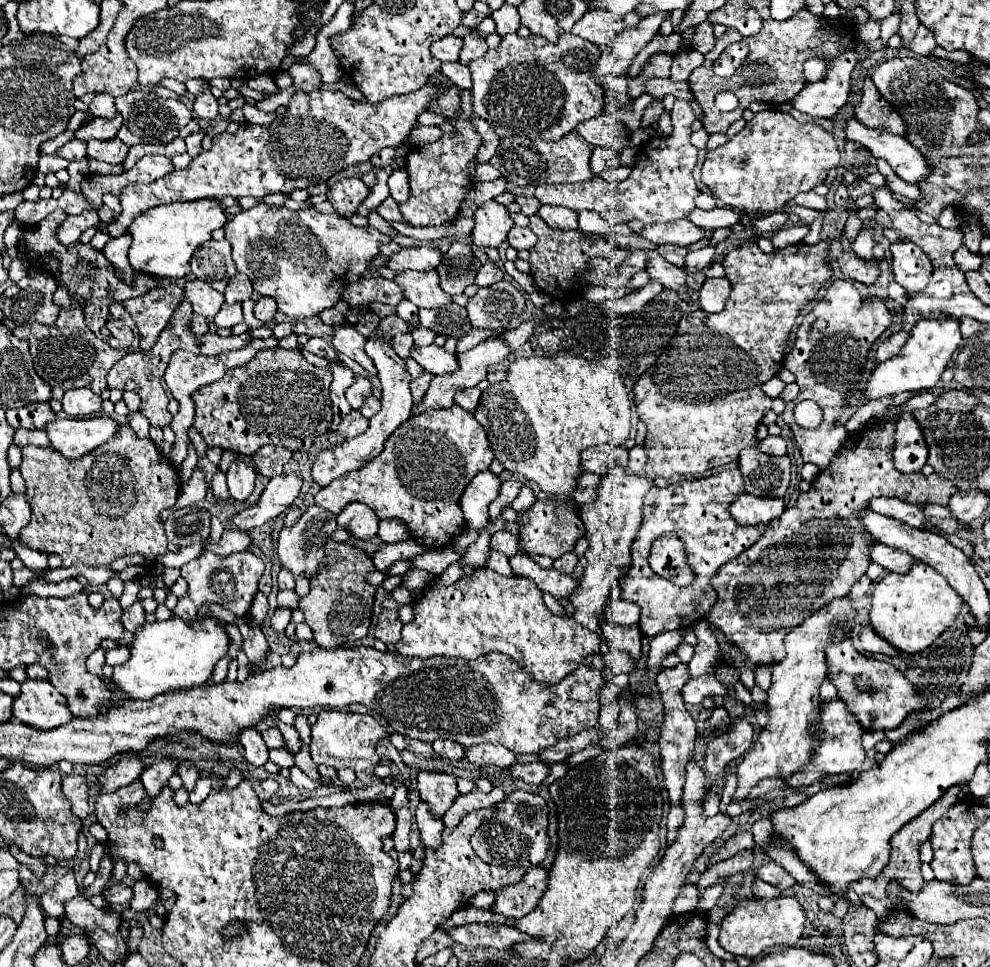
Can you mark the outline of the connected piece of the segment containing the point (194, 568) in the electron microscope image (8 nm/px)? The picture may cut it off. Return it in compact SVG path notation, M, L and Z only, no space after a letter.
M202 551L202 555L182 567L182 577L188 581L188 593L178 599L174 607L176 617L184 617L186 623L192 623L198 617L198 609L208 603L226 605L236 617L244 617L250 611L252 599L258 593L258 581L264 571L264 561L250 551L232 553L228 557L220 557L212 551Z

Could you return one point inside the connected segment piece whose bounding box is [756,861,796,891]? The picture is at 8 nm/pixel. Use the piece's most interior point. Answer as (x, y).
(772, 873)

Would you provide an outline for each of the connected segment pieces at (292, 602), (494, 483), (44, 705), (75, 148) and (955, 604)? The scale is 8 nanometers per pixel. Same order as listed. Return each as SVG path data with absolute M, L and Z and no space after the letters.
M284 589L284 591L278 593L278 607L292 607L292 609L296 609L298 601L300 601L300 597L298 597L298 593L294 589Z
M490 471L478 473L468 483L460 499L460 507L464 511L468 527L482 529L488 525L488 505L498 497L498 493L500 493L500 479Z
M26 679L12 709L14 717L34 729L54 729L54 725L64 725L72 719L66 697L46 679Z
M74 137L74 139L68 141L64 147L58 149L58 155L60 155L62 159L66 159L66 161L80 161L80 159L86 157L86 143L82 143L80 139Z
M914 561L910 573L888 573L876 583L870 607L870 627L894 649L912 655L928 649L952 625L960 609L962 599L948 581L930 565Z

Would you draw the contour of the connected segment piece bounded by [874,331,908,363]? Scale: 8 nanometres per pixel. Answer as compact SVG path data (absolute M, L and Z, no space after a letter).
M898 331L898 333L894 333L892 337L888 337L886 341L882 341L880 347L876 349L874 361L876 361L876 363L882 363L882 361L894 357L896 353L900 353L900 349L902 349L904 343L906 343L906 339L908 339L908 333L906 333L906 331Z

